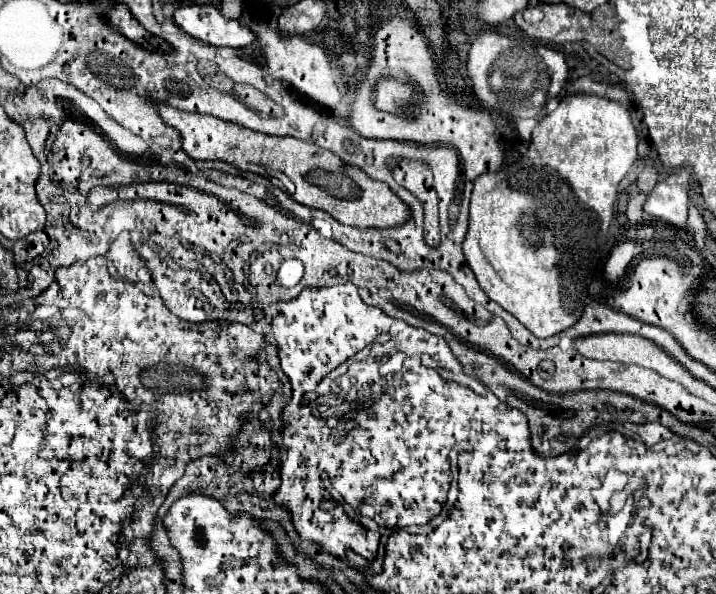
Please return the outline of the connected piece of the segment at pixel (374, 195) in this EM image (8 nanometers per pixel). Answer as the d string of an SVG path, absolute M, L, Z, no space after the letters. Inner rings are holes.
M157 102L155 108L161 120L179 132L181 146L193 160L221 160L243 172L253 172L267 178L271 178L273 172L283 172L295 184L297 190L293 198L299 204L329 212L337 222L347 226L379 228L403 224L403 220L407 220L407 204L403 204L399 196L387 188L387 184L371 180L363 170L345 164L337 154L323 150L311 142L303 142L293 136L283 138L259 134L241 124L227 122L209 114L185 112L165 102Z

